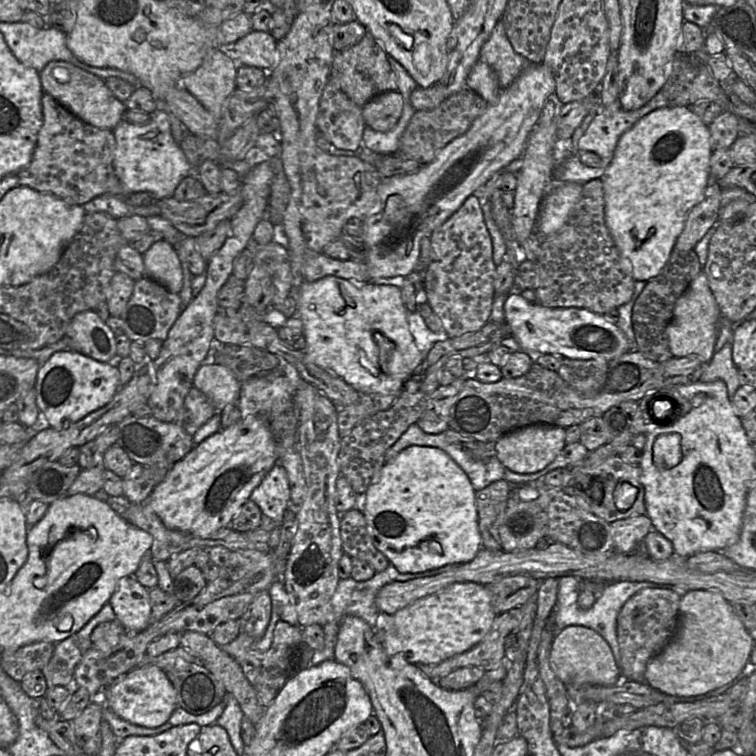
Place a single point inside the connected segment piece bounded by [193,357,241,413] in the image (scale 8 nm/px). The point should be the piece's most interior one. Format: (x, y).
(216, 381)

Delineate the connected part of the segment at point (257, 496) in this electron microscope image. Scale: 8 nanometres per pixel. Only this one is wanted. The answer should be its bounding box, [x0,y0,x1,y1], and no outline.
[249,463,290,548]

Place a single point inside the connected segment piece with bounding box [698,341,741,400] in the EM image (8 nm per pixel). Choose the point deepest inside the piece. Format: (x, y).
(721, 366)

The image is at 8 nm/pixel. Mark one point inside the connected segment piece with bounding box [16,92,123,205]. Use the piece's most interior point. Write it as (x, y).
(72, 160)

